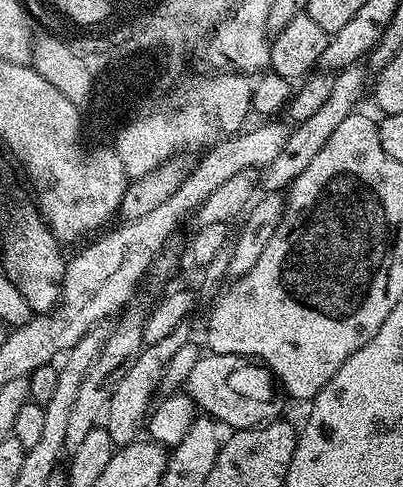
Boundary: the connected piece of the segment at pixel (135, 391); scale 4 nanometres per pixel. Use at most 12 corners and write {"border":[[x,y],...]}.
{"border":[[186,322],[117,377],[104,417],[115,449],[139,439]]}

